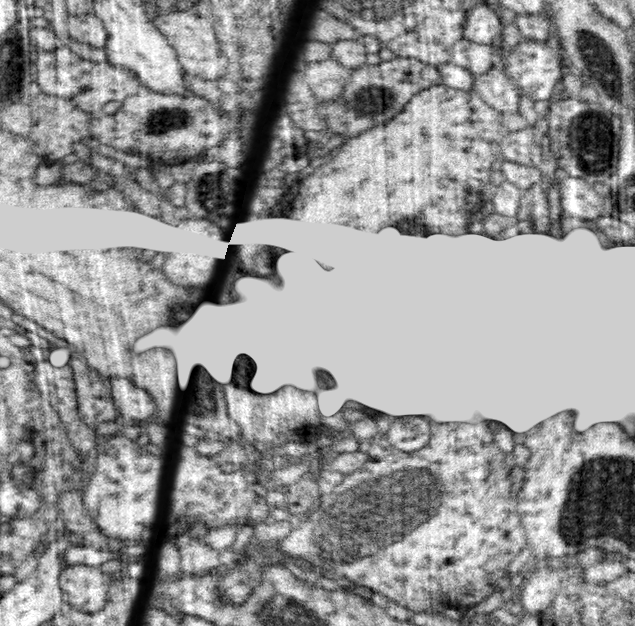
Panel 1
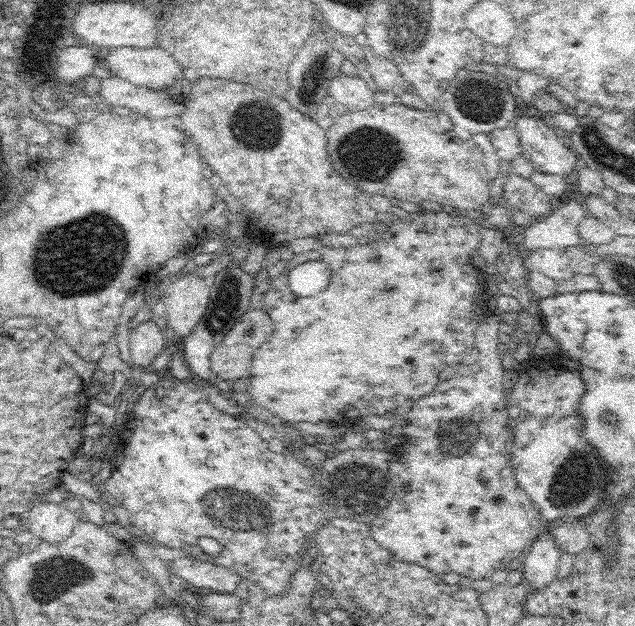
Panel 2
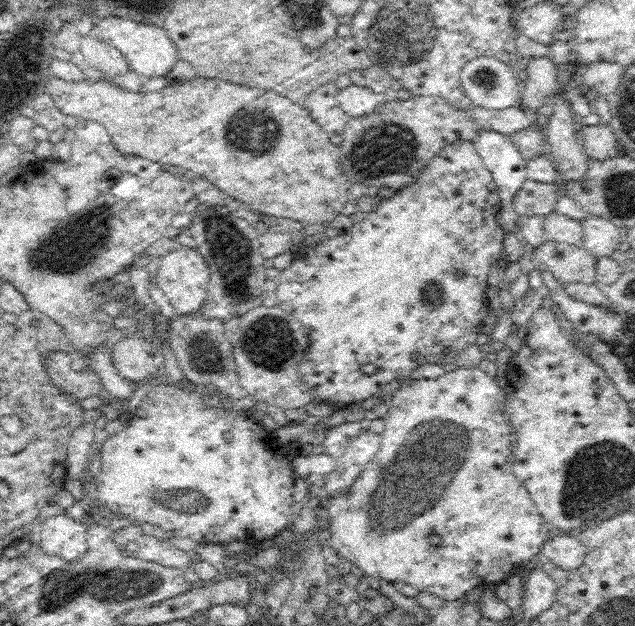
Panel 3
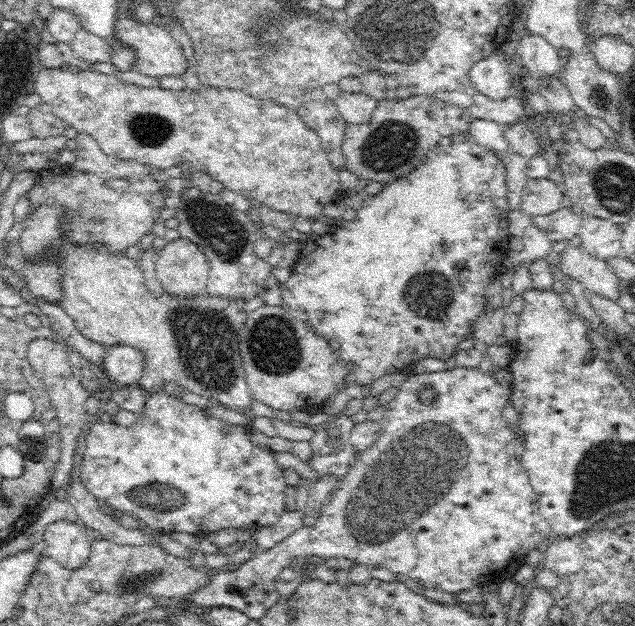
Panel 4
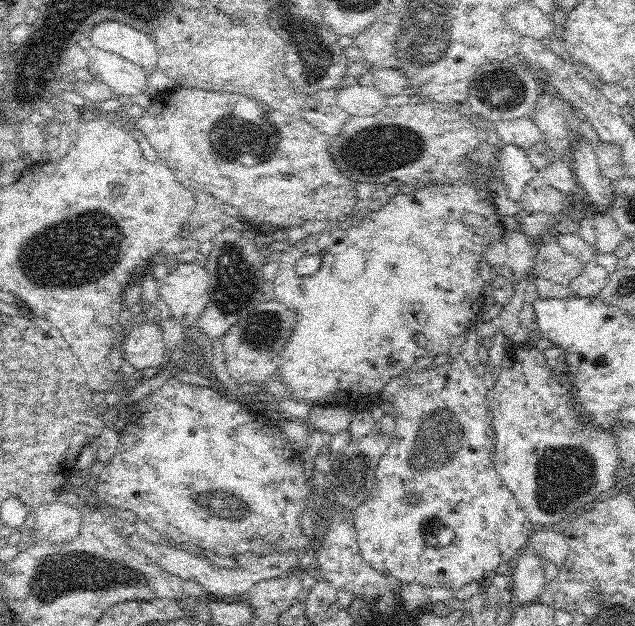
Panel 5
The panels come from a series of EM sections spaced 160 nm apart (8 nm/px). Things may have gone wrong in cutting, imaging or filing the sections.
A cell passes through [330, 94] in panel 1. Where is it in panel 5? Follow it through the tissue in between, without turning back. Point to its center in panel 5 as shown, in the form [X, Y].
[361, 100]

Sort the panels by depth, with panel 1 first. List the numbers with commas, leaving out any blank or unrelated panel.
1, 4, 3, 5, 2

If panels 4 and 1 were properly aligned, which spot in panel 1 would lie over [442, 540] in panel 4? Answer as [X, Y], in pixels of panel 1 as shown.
[420, 572]

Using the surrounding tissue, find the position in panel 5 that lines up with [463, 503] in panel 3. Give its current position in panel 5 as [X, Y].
[457, 500]

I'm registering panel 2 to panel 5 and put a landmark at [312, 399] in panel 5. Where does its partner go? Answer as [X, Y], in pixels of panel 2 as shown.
[294, 407]

